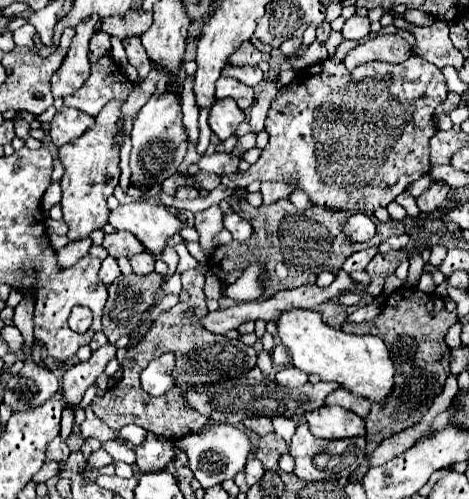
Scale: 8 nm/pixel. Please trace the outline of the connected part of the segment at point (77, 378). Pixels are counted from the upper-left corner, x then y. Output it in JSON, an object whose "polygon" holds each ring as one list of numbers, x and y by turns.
{"polygon":[[108,342,106,346,94,350,88,362,78,362,72,368,68,368,68,372,64,374,62,390,60,390,60,394,66,400,66,404,78,406,78,402,82,400,86,388,104,372,106,364,114,356,116,356,116,346]]}

